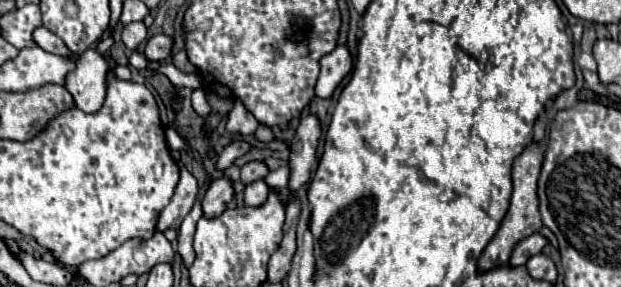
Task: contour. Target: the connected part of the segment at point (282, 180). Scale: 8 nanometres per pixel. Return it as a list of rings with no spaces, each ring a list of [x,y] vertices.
[[[282,166],[275,171],[269,172],[264,181],[269,188],[282,189],[288,185],[290,169],[288,166]]]

